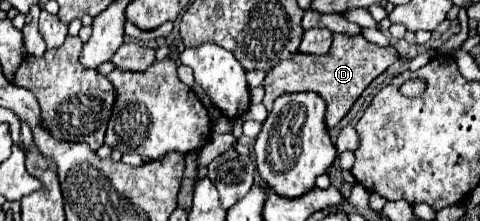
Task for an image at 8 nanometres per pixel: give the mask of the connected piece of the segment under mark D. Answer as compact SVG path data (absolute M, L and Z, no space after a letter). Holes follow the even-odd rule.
M335 33L333 35L333 45L329 49L327 55L303 55L303 53L295 53L291 59L281 61L279 65L275 65L275 69L271 69L265 77L265 97L263 97L263 105L267 107L267 111L273 109L273 101L283 95L283 93L299 93L299 91L313 91L317 95L323 97L323 101L327 103L327 113L325 113L325 125L327 129L333 129L353 107L353 103L357 101L357 97L365 91L365 87L377 77L381 75L389 65L393 65L399 59L395 47L377 47L373 43L369 43L365 37L357 35L357 37L349 37L349 35L341 35ZM339 41L359 41L359 45L351 45L347 43L347 47L343 47L343 43Z

